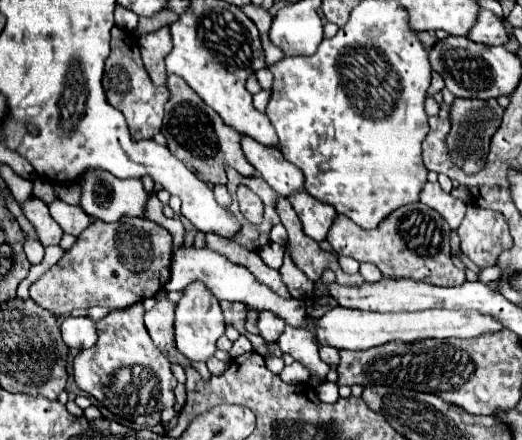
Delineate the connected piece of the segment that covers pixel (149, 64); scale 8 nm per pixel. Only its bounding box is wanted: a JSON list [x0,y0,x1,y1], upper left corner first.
[140,25,172,85]

